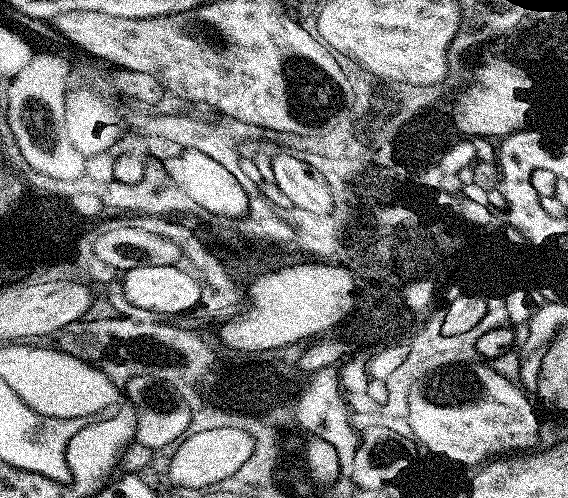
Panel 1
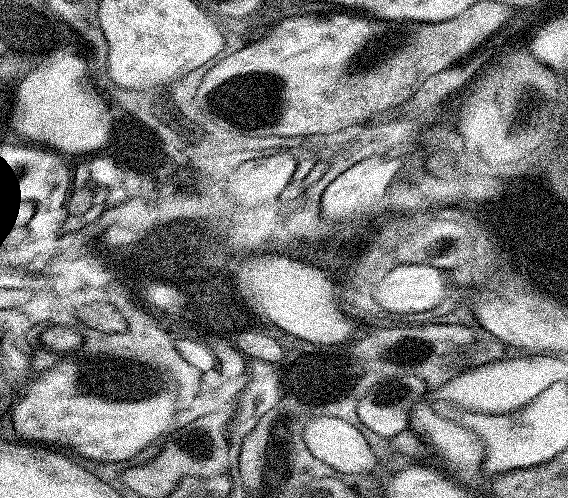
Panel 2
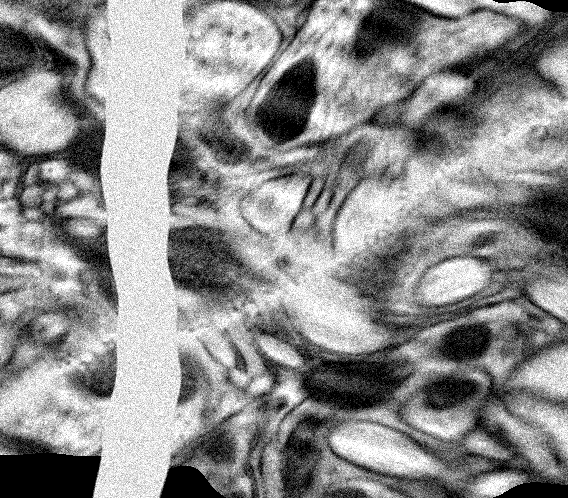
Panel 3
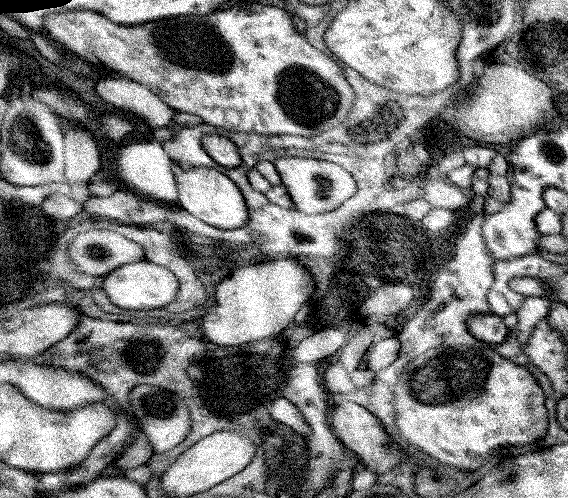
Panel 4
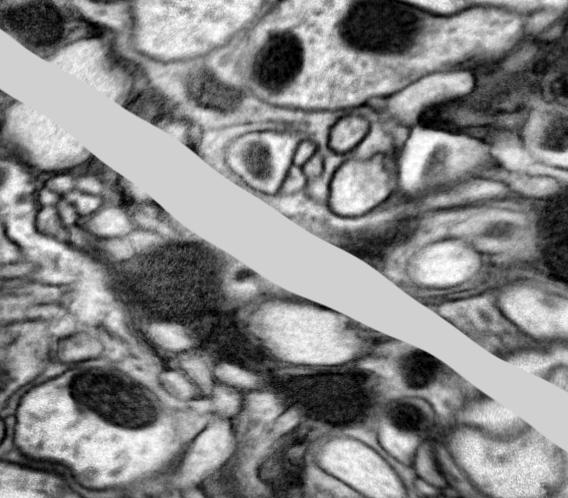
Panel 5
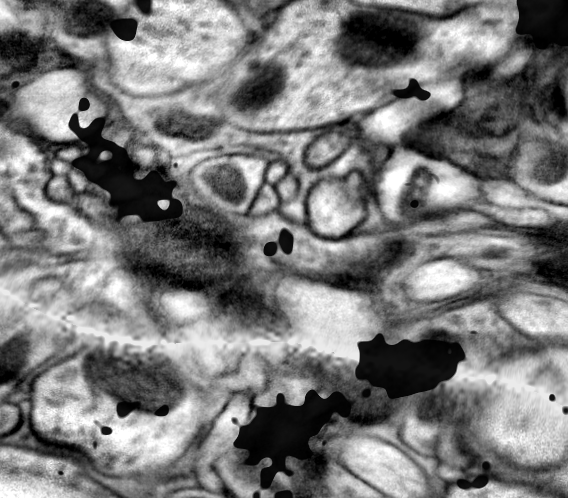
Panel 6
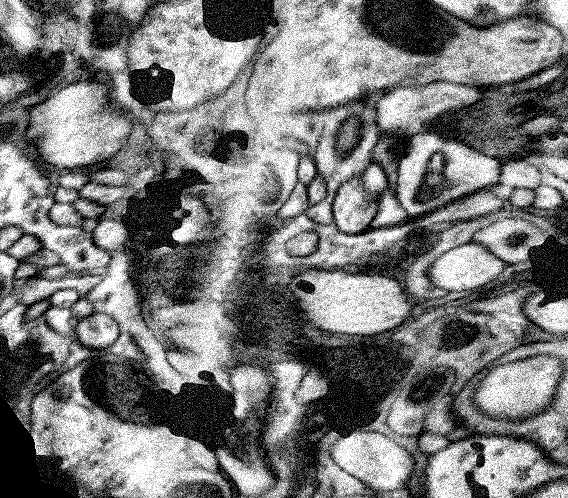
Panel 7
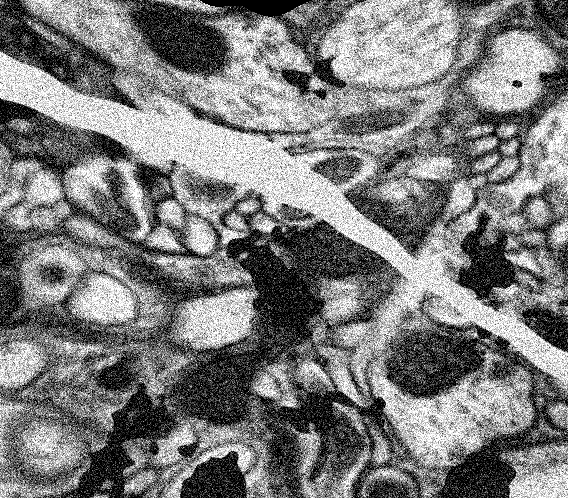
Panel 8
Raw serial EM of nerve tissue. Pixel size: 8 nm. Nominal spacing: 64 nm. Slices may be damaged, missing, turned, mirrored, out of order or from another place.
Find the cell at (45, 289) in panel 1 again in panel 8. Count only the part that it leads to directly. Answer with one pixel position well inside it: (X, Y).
(11, 367)

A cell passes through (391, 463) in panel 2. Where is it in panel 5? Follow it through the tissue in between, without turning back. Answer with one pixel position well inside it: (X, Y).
(425, 490)

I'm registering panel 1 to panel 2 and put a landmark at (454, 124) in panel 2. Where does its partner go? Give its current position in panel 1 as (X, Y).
(112, 136)

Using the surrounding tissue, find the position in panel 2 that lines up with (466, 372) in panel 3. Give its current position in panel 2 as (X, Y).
(407, 379)

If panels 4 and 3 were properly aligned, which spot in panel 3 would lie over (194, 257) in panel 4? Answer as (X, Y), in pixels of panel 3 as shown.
(400, 268)

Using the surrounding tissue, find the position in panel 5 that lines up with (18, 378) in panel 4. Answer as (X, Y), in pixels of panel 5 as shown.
(552, 359)

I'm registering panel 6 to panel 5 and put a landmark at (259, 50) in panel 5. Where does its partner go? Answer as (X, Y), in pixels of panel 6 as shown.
(236, 81)

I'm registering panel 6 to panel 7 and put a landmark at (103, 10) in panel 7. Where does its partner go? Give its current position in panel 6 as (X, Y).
(87, 0)

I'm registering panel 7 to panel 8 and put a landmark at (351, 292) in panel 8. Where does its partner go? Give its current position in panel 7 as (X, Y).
(181, 319)

